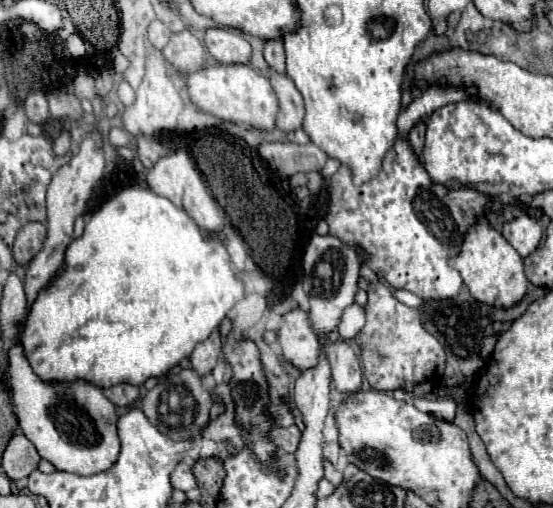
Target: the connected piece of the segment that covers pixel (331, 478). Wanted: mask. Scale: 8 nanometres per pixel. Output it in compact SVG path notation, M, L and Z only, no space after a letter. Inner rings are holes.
M324 458L322 464L324 464L324 478L326 478L334 488L338 488L338 486L342 484L342 472L340 472L330 460L326 460L326 458Z

